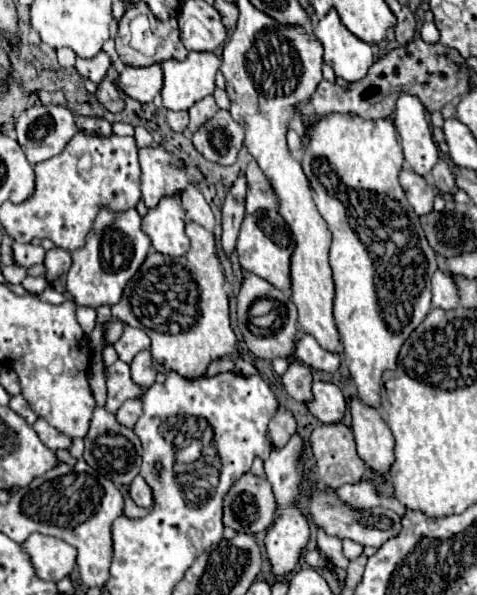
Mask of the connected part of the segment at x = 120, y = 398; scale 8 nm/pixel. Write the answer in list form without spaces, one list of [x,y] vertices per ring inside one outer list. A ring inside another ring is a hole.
[[[117,360],[107,368],[107,404],[105,408],[109,412],[117,412],[121,404],[129,398],[143,396],[143,390],[131,380],[129,366]]]

